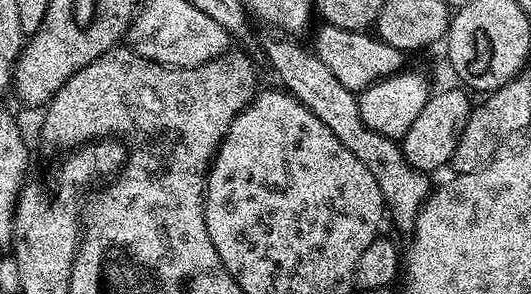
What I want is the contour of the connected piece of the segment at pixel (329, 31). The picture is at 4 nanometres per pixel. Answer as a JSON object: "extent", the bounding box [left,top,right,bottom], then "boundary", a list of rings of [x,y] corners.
{"extent":[313,22,404,94],"boundary":[[[326,22],[320,25],[315,32],[313,51],[317,58],[321,58],[321,62],[325,62],[325,66],[329,66],[329,71],[340,80],[345,90],[356,94],[364,92],[371,84],[376,84],[385,76],[395,75],[404,67],[404,52],[389,46],[384,40],[379,39],[378,35],[367,30],[341,30],[341,26],[333,26]]]}

